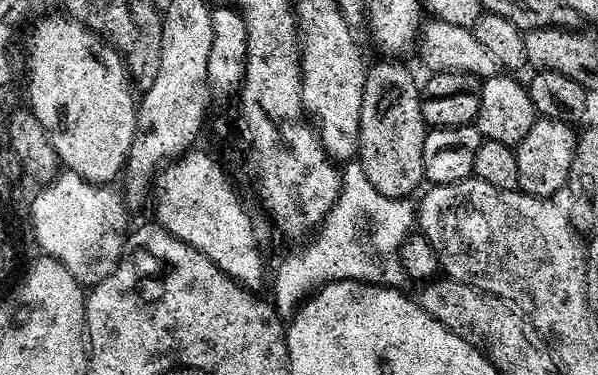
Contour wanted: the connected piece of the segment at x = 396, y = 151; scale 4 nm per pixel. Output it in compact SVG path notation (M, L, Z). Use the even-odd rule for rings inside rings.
M383 58L383 59L380 59L380 61L381 61L380 64L375 64L372 66L372 68L370 65L370 67L366 69L367 77L365 78L365 82L363 83L363 93L361 94L361 118L359 119L359 146L357 149L357 162L361 166L361 170L365 170L365 178L369 178L369 182L373 182L373 186L377 190L381 190L381 194L385 194L389 198L407 198L412 195L410 192L413 191L414 188L417 187L419 183L421 182L424 183L424 180L425 180L425 177L423 175L423 139L426 138L429 128L428 128L428 125L423 123L423 115L421 114L421 106L419 105L419 94L420 94L421 88L420 88L420 85L417 83L417 80L415 84L414 78L411 77L410 70L407 69L405 65L399 64L403 62L396 62L394 59L391 59L391 58Z

